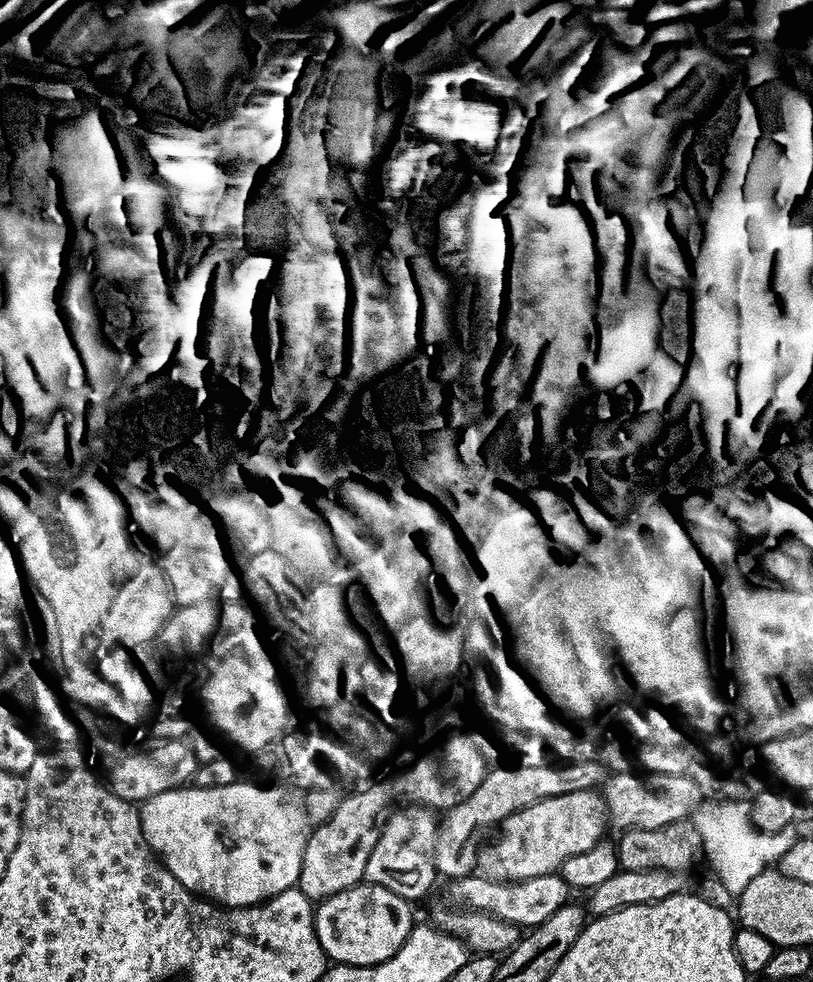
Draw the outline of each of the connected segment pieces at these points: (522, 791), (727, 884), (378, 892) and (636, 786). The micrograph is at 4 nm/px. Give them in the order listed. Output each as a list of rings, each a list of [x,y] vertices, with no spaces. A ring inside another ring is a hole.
[[[578,762],[559,766],[507,766],[493,767],[484,779],[484,784],[470,798],[462,801],[457,808],[444,818],[438,846],[436,847],[436,871],[448,880],[457,880],[473,875],[477,871],[476,857],[485,843],[488,831],[499,829],[506,817],[531,804],[546,798],[558,798],[562,794],[578,794],[599,789],[609,779],[610,773],[598,762]]]
[[[705,803],[699,809],[698,815],[694,820],[698,834],[702,834],[706,864],[712,867],[713,874],[720,879],[720,884],[726,891],[732,892],[732,894],[739,894],[742,890],[746,890],[746,886],[750,886],[750,878],[758,878],[758,874],[762,874],[766,868],[773,867],[773,865],[780,861],[782,854],[786,854],[786,850],[790,850],[790,846],[794,842],[793,833],[791,831],[765,832],[750,815],[749,809],[747,812],[744,809],[747,807],[741,806],[739,803],[708,803]]]
[[[361,882],[315,905],[316,933],[324,955],[336,964],[370,966],[386,962],[412,933],[413,905],[394,890]]]
[[[634,772],[615,773],[603,785],[602,795],[608,814],[620,830],[654,830],[667,824],[679,824],[687,821],[702,804],[701,790],[690,778],[637,776]]]

